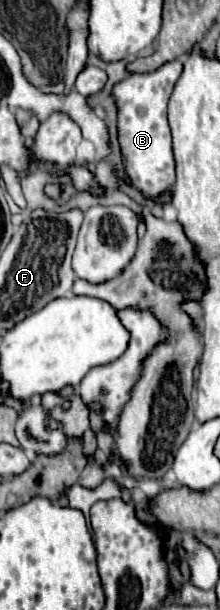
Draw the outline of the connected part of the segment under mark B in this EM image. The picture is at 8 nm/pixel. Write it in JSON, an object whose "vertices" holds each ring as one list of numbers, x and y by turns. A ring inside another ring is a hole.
{"vertices":[[180,56,162,68,148,74,130,74,126,80,114,86,114,96,120,108,118,114,118,134,120,146,126,160,126,172,132,178,132,184,146,196,160,196,170,190,176,182,174,172,174,154,172,154,172,136,170,124,166,118,166,108,174,84,182,74,182,64,186,56]]}

